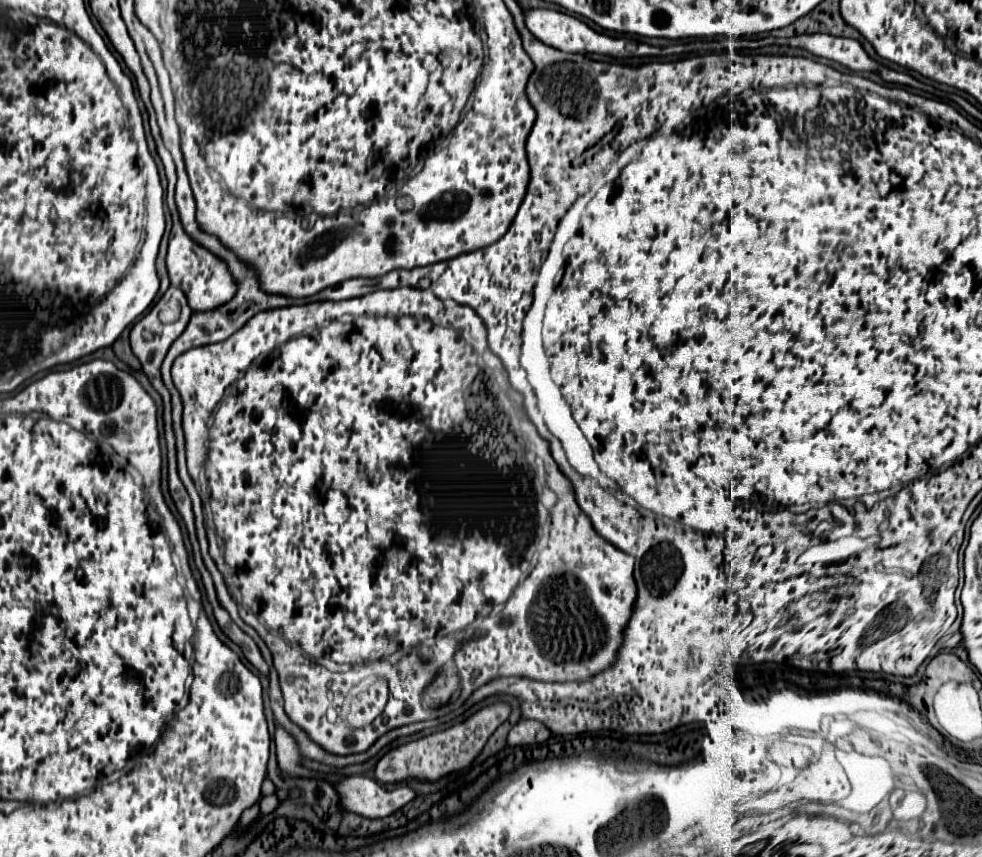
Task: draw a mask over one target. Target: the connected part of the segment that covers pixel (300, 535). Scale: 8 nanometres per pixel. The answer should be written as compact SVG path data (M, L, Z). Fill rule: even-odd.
M411 287L375 291L371 295L351 299L351 301L341 301L341 303L319 301L319 303L309 303L301 307L261 311L253 319L249 319L249 323L241 331L237 331L237 335L231 335L229 339L221 343L189 349L183 355L179 355L173 363L171 375L183 399L183 429L187 435L187 467L201 497L205 497L203 469L207 471L215 527L217 527L217 533L221 535L219 541L223 541L222 549L217 539L216 529L208 528L209 553L220 572L230 572L227 565L239 571L233 575L233 581L229 583L229 591L239 603L239 613L243 621L257 629L257 633L265 639L267 647L273 653L273 663L279 671L287 715L291 717L291 721L303 727L311 735L313 741L317 741L323 749L331 753L337 753L337 755L361 753L369 749L375 743L375 739L379 739L385 731L393 727L401 727L413 721L433 719L435 709L425 708L437 708L444 705L427 707L423 703L423 693L445 663L451 663L455 669L459 669L459 691L451 697L451 701L445 703L446 705L456 702L460 694L461 703L463 703L477 687L481 687L483 683L495 677L525 675L533 679L589 679L597 671L603 671L605 667L609 667L617 655L617 647L621 645L623 629L625 629L625 623L629 621L631 605L637 593L635 579L633 579L633 557L613 547L597 531L593 531L589 517L575 503L575 495L573 495L573 487L569 479L559 471L557 463L553 461L549 453L549 443L541 439L536 427L526 418L522 396L515 391L509 392L505 388L507 385L505 372L502 362L489 353L487 341L485 341L485 325L471 307L457 305L453 301L441 301L431 291L421 291ZM241 373L245 375L235 383L235 387L227 395L225 389ZM211 417L213 417L213 425L209 428L207 421ZM445 525L465 525L465 529L441 531L445 529ZM523 531L534 531L533 537L537 538L531 539L531 545L523 545ZM313 607L317 607L319 613L315 611L311 613ZM365 662L368 662L368 668L363 668L363 678L391 675L389 671L397 664L397 671L395 671L397 687L389 689L389 699L381 717L377 717L371 725L363 729L351 729L345 721L337 719L341 712L340 708L333 704L329 707L329 697L327 697L329 671L344 673L354 668L352 666Z

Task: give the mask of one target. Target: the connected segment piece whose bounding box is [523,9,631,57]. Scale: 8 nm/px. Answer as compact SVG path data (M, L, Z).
M525 9L523 17L525 17L527 29L549 47L569 51L569 53L601 53L601 55L609 55L609 57L629 57L631 55L631 39L609 37L609 35L597 33L587 23L583 23L567 13L561 13L555 9Z

